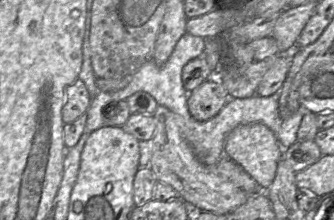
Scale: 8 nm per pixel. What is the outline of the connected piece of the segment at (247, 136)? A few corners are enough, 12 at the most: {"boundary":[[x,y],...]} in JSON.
{"boundary":[[262,123],[237,126],[224,152],[272,185],[282,150]]}

